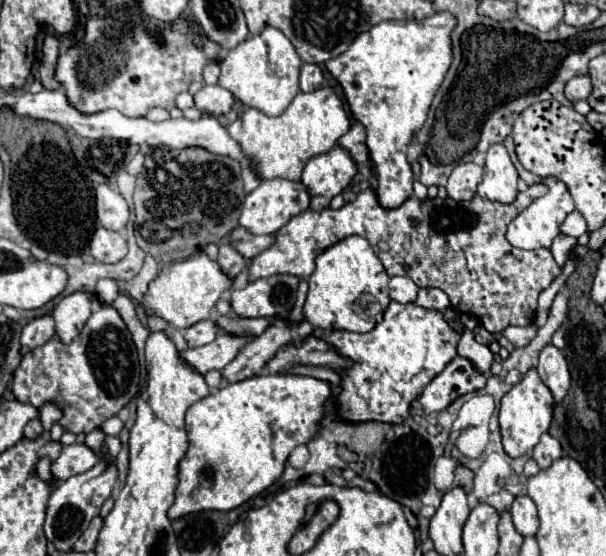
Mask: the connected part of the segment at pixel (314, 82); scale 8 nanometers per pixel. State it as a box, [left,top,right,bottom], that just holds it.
[301,64,323,92]

